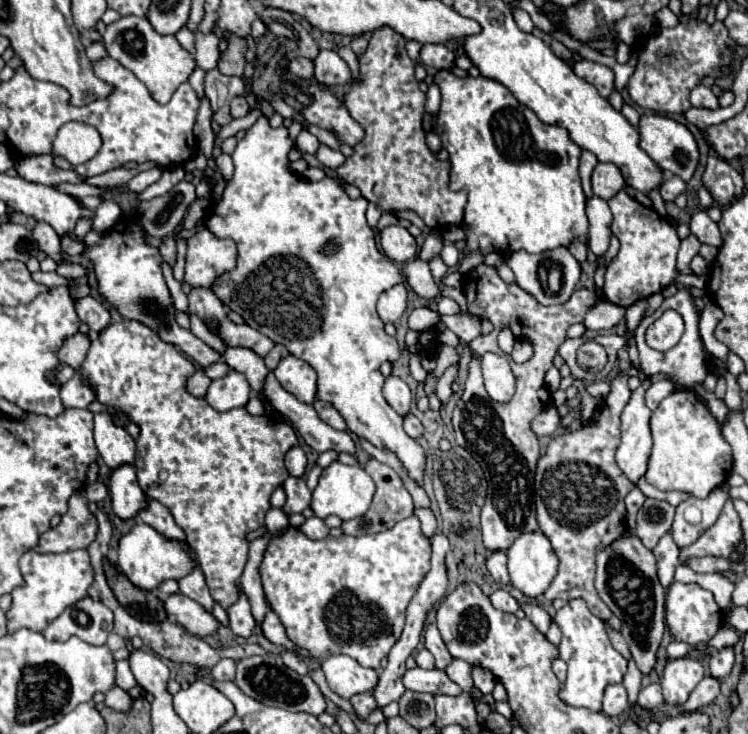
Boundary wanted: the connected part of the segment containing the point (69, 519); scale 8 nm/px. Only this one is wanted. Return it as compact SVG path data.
M85 490L73 492L69 498L69 510L61 516L59 526L49 528L41 534L41 540L33 548L33 552L51 554L51 552L69 552L87 548L97 534L97 520L87 508Z

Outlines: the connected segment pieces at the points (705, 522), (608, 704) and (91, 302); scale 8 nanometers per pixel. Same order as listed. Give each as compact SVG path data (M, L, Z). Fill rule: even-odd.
M723 484L715 488L707 500L687 498L677 506L671 536L679 548L693 544L717 520L723 504L730 498L728 489L729 484Z
M623 684L607 686L605 698L603 698L603 714L615 718L615 716L621 716L627 710L629 710L629 702L627 702L627 692L625 692Z
M83 296L83 298L75 298L73 300L77 316L83 324L87 324L91 330L101 332L103 328L109 326L111 322L111 314L105 308L105 304L93 296Z

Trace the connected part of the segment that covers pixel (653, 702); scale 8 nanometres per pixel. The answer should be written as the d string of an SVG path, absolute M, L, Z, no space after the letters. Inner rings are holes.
M649 684L645 688L641 688L639 696L637 696L637 704L645 710L653 710L659 708L663 704L663 696L661 696L661 686L659 684Z

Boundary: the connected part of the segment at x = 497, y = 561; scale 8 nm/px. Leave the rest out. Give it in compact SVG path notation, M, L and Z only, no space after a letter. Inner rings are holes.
M503 550L491 552L487 558L487 570L489 574L501 582L501 584L509 584L509 572L507 572L507 556Z

